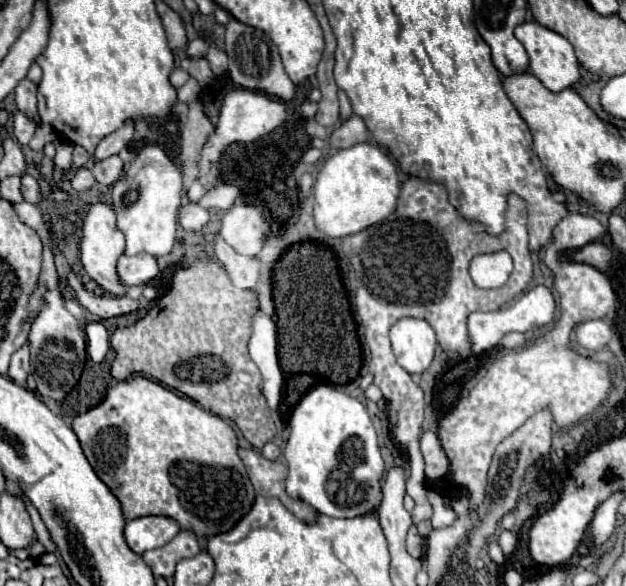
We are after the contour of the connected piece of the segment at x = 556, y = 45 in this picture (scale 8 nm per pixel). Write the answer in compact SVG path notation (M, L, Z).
M524 22L524 24L518 26L518 30L516 30L516 38L524 44L524 48L526 48L526 52L528 52L532 74L534 74L550 92L562 92L562 90L572 88L572 86L576 86L576 84L580 82L580 64L578 64L578 60L576 60L576 54L574 54L572 44L570 44L564 36L560 36L560 34L544 28L544 26L538 24L538 22Z

